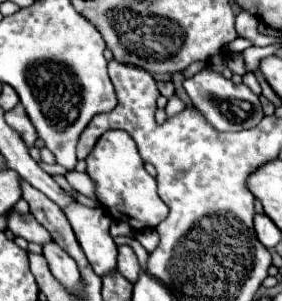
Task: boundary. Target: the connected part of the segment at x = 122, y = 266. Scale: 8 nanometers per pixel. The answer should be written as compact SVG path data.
M121 245L119 247L119 259L117 259L117 271L131 283L135 283L139 279L141 273L141 265L137 255L133 253L133 249L129 245Z

